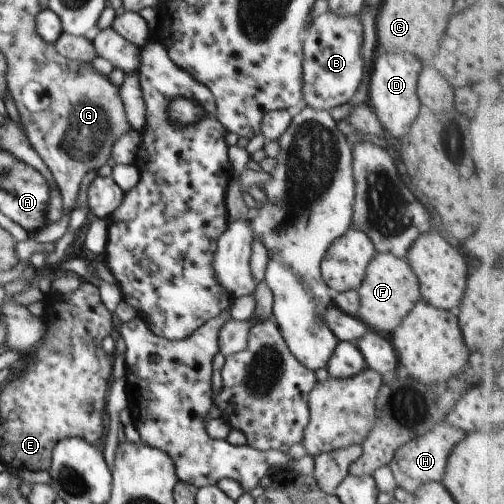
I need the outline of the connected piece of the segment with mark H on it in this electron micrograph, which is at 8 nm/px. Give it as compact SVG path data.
M446 420L434 427L434 430L426 432L414 440L409 440L402 448L396 450L392 462L389 467L396 480L398 487L403 488L410 496L416 494L416 490L427 482L442 482L444 473L446 472L446 462L448 462L448 454L450 450L454 450L456 442L462 442L464 436L463 430L458 430L450 424L446 424Z

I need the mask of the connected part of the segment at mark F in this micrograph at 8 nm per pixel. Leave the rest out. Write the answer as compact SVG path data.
M376 253L367 266L364 280L358 288L361 300L359 319L370 330L393 333L404 317L421 300L419 280L406 258L390 253Z

